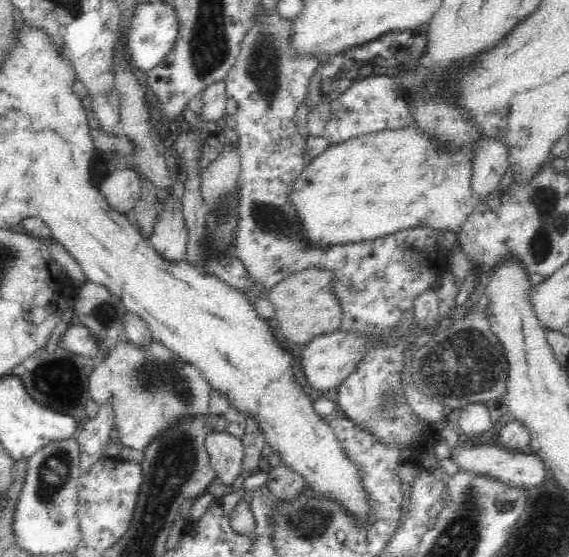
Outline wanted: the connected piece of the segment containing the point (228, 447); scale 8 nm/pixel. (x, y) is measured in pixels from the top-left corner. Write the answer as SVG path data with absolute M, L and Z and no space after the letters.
M210 432L204 438L204 449L208 453L210 466L216 471L218 481L238 486L245 455L243 442L228 433Z

